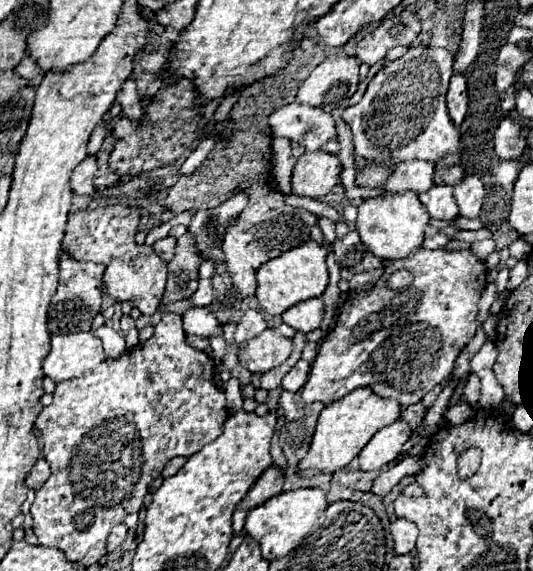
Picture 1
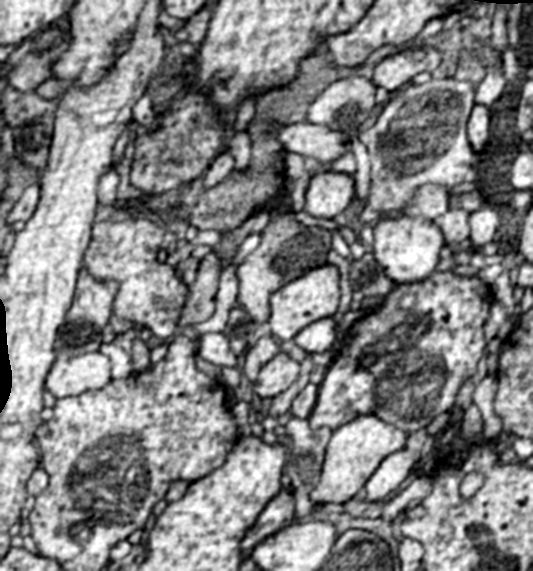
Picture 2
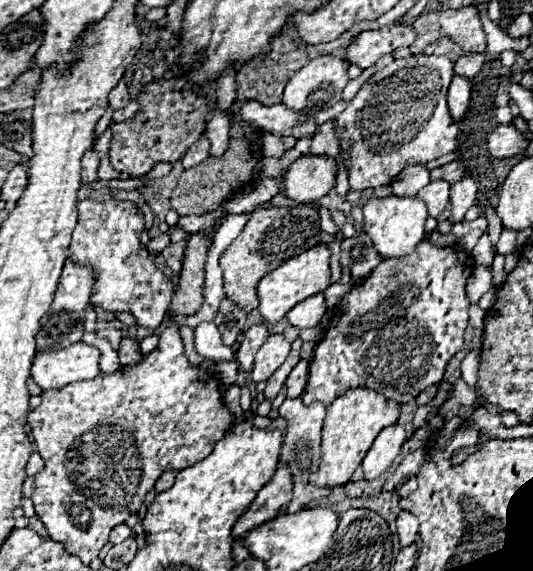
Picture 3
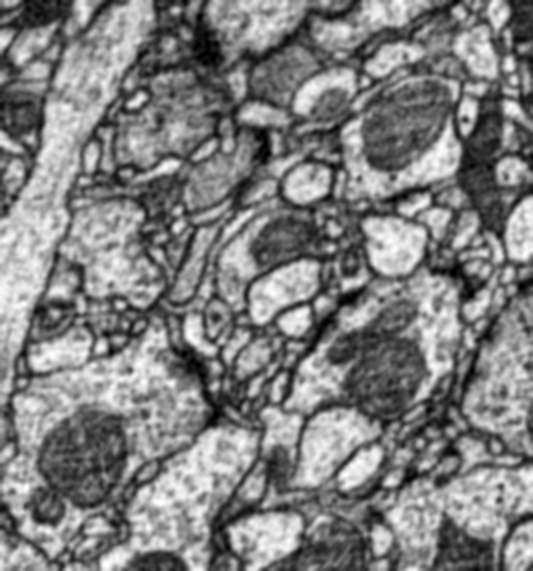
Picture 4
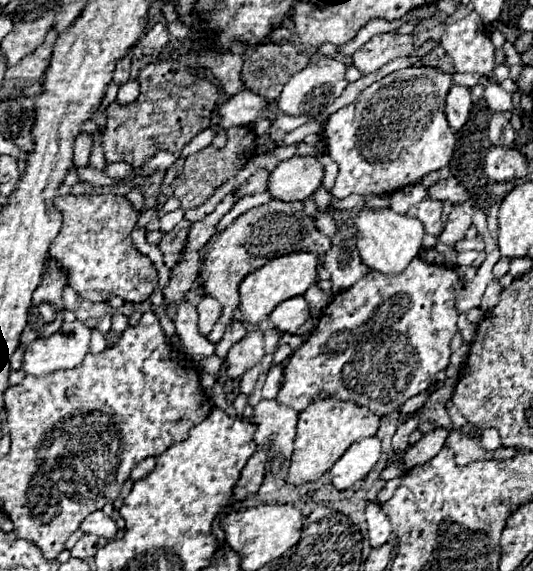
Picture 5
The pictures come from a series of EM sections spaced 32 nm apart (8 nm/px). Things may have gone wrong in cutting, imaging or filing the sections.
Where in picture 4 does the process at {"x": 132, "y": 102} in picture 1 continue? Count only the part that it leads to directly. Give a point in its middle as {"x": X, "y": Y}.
{"x": 132, "y": 81}

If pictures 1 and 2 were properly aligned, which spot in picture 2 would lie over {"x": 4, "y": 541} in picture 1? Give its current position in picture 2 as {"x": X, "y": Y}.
{"x": 2, "y": 548}

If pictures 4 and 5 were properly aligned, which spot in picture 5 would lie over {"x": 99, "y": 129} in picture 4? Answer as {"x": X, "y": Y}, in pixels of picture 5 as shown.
{"x": 91, "y": 127}

